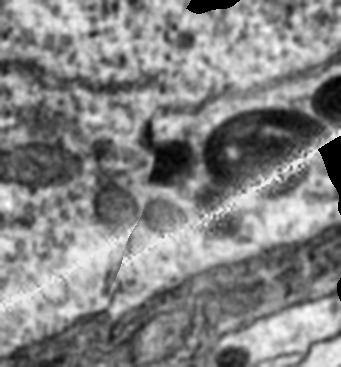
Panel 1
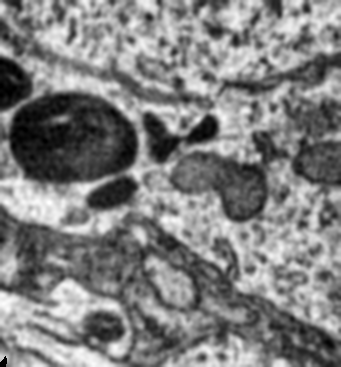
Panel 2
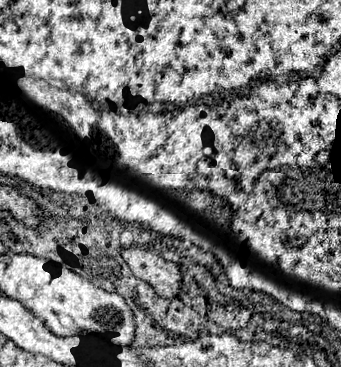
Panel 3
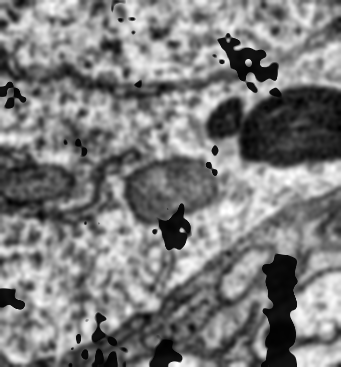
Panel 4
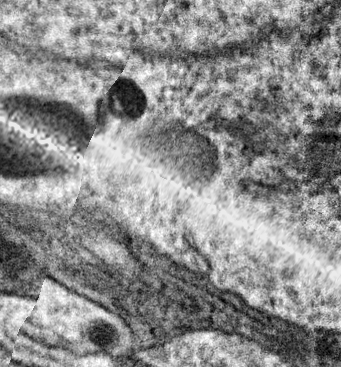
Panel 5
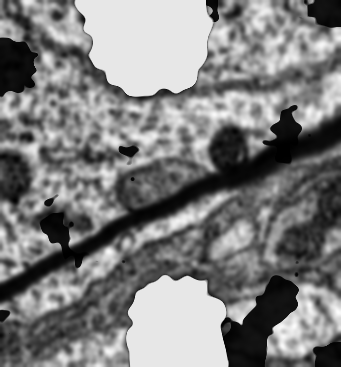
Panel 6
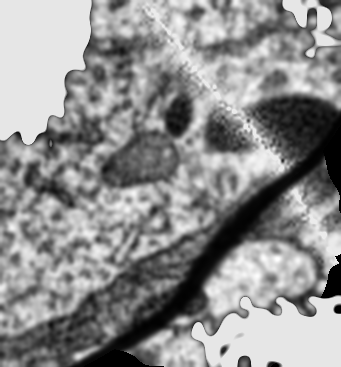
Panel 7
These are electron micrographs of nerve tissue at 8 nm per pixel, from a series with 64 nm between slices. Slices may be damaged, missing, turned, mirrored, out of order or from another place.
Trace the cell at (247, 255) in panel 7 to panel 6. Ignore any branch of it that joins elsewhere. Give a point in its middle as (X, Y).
(291, 323)

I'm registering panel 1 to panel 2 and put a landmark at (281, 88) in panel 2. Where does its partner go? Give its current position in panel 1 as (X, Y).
(82, 90)

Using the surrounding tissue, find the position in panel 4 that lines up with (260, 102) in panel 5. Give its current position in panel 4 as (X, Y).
(86, 136)

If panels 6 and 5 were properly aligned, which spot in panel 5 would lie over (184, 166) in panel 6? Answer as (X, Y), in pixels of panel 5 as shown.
(162, 121)

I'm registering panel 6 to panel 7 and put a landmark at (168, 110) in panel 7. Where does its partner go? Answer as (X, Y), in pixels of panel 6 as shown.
(213, 139)

